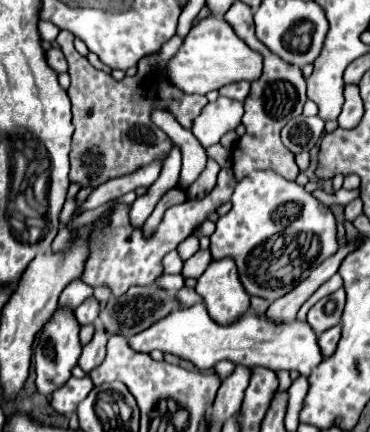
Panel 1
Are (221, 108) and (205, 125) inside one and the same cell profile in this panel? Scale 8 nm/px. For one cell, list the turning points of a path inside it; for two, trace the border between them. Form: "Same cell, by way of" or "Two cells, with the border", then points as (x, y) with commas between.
Same cell, by way of (214, 117)

